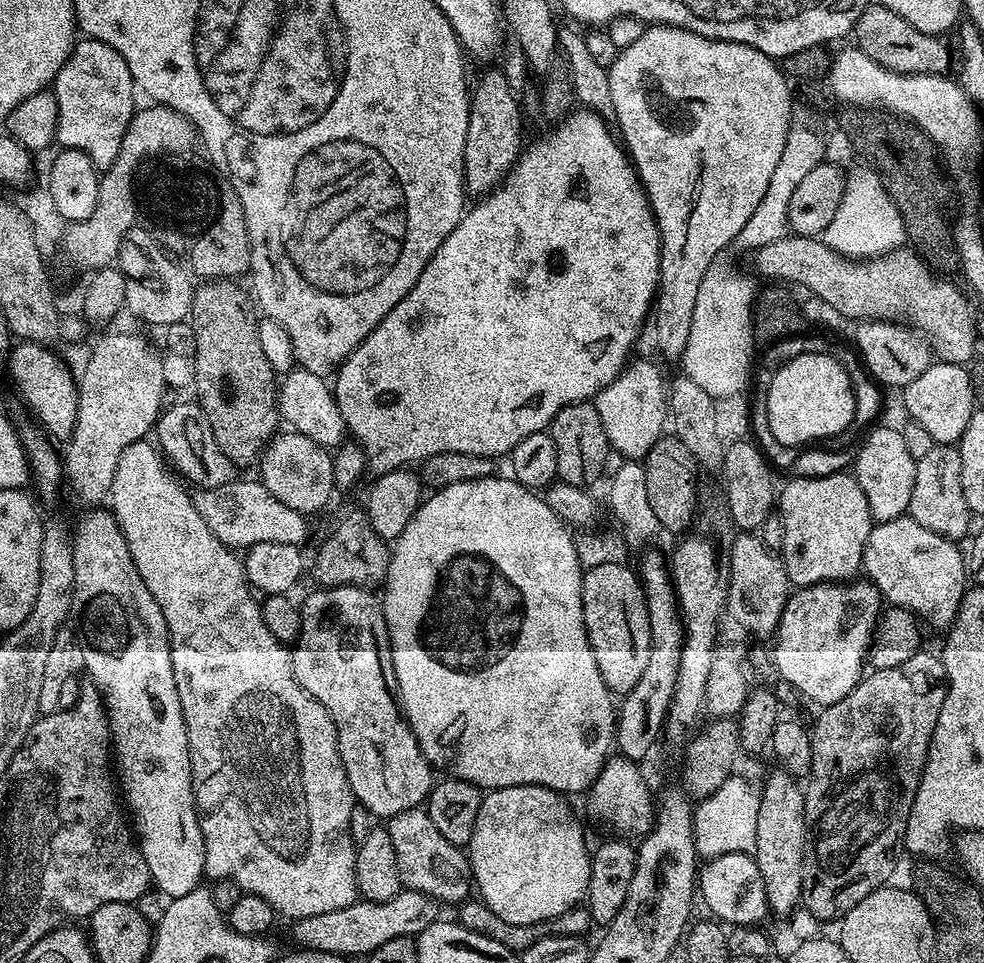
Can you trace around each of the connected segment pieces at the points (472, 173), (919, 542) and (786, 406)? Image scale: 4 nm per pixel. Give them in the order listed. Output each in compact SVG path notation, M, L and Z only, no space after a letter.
M492 68L471 85L470 122L466 126L466 150L464 151L464 187L472 198L483 198L500 187L508 172L520 157L524 140L524 121L521 101L512 93L508 76Z
M910 515L899 516L893 520L882 520L873 523L870 538L866 538L864 563L862 572L871 583L883 590L882 596L893 608L905 608L915 612L916 619L932 628L947 630L951 628L956 611L966 591L966 556L961 545L955 540L948 540L942 534L934 534L934 530L926 530L926 526L918 526Z
M827 351L822 352L803 352L798 358L790 358L790 362L782 365L778 371L772 373L772 380L766 386L766 399L768 402L768 423L766 425L767 431L772 431L772 436L780 444L785 444L788 448L799 449L801 446L812 446L817 442L816 440L828 440L831 436L836 436L839 432L844 432L849 427L853 427L856 418L856 399L854 398L854 390L852 389L852 380L848 376L847 367L843 363L839 364L834 357L828 356Z

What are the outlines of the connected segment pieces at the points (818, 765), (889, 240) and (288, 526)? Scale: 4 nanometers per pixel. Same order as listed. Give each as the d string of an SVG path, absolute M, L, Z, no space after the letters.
M921 650L914 654L914 658L902 662L902 666L890 666L889 668L878 668L869 671L860 679L858 686L842 698L842 702L834 702L819 709L820 717L816 725L811 725L812 734L812 773L806 778L804 788L804 817L806 818L806 830L808 841L804 847L804 865L802 866L802 886L800 887L800 899L802 906L814 914L822 922L839 921L866 894L870 894L876 888L885 887L896 868L896 851L901 851L904 842L904 831L906 822L910 818L910 806L916 797L916 791L920 785L920 775L926 766L926 758L930 750L930 738L934 734L934 726L938 722L938 714L942 710L942 702L948 693L948 675L944 669L944 661L939 655L931 656L927 650Z
M863 166L857 172L848 172L842 202L838 206L838 214L834 214L834 222L822 234L823 242L835 252L841 252L849 258L882 258L896 248L906 244L906 233L902 214L898 214L898 206L890 198L879 171Z
M237 478L226 486L201 488L191 493L198 514L206 518L206 526L233 550L247 550L258 542L286 542L303 545L308 536L309 517L298 510L290 510L286 502L278 502L259 479Z

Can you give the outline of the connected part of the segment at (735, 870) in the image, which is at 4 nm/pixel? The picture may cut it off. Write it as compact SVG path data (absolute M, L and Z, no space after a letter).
M731 852L711 857L698 874L698 892L709 912L721 923L735 927L756 926L769 915L770 905L765 890L765 882L758 870L753 855L745 852Z

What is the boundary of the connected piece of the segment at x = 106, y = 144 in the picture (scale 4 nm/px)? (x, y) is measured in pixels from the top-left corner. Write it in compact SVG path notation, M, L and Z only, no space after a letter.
M81 39L72 53L66 58L62 70L58 70L54 81L54 91L58 98L58 130L56 131L56 144L61 149L73 148L82 150L90 162L94 162L97 170L105 170L114 162L114 158L121 149L123 135L130 126L133 113L138 107L138 89L132 81L130 66L110 46L97 40Z

